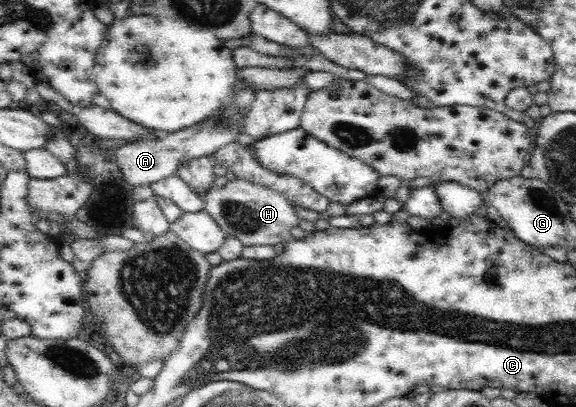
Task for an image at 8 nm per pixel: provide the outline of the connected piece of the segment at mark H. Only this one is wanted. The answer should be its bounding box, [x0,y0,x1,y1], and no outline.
[205,178,299,247]

